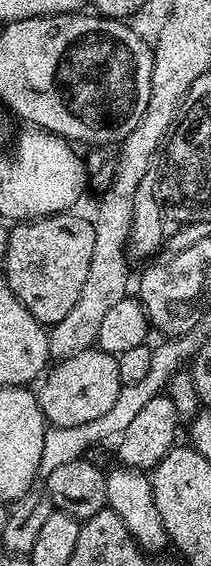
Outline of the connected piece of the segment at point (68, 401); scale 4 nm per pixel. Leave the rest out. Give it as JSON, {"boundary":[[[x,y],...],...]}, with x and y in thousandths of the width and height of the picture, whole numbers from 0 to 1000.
{"boundary":[[[474,617],[379,620],[284,636],[265,643],[270,650],[256,647],[209,664],[218,670],[194,691],[171,693],[175,714],[213,733],[218,749],[261,754],[412,751],[412,744],[488,737],[488,730],[545,716],[545,701],[564,701],[583,682],[573,648],[555,641],[569,641],[559,629],[517,627]]]}

